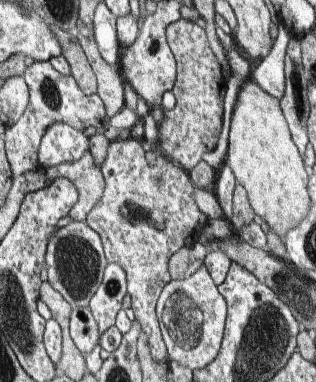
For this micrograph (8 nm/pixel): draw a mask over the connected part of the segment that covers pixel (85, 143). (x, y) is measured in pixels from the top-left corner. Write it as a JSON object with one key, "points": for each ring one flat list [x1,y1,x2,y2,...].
{"points":[[65,123,52,124,39,148,39,164,54,167,61,163,80,161,90,152,90,137]]}

